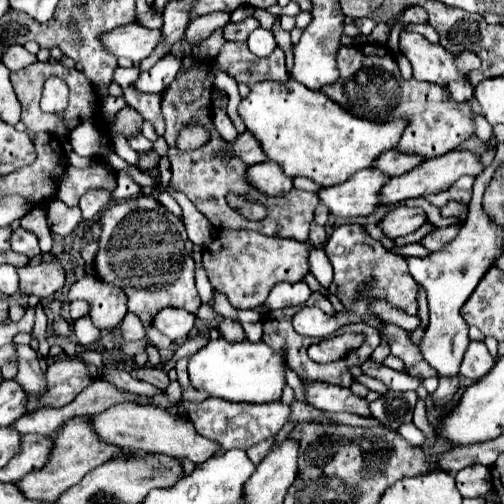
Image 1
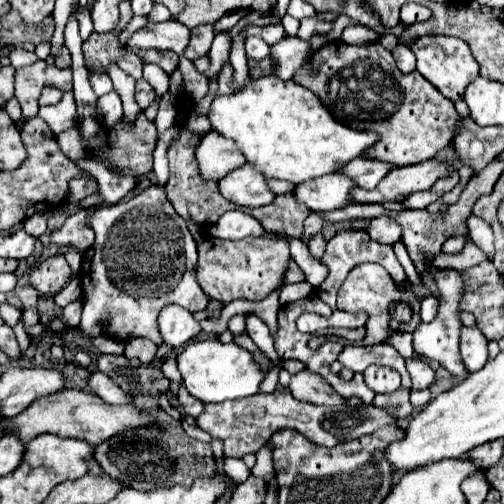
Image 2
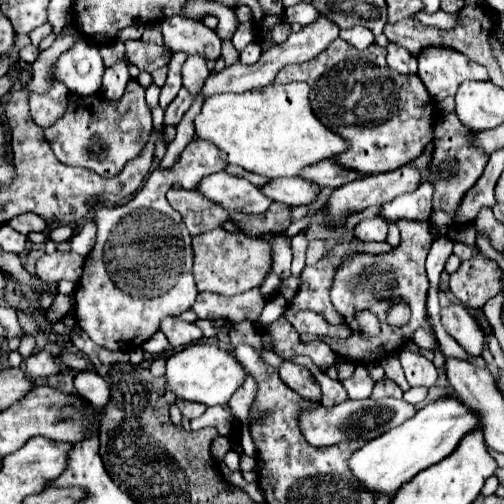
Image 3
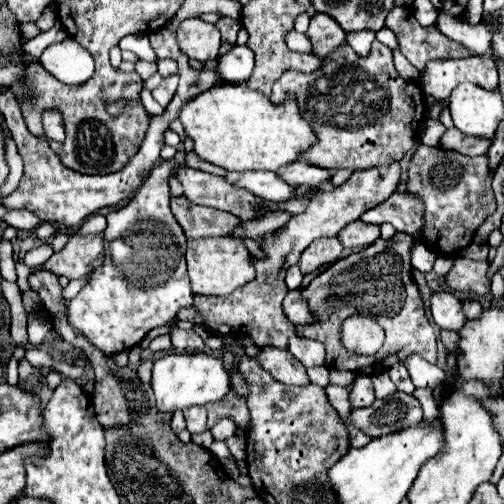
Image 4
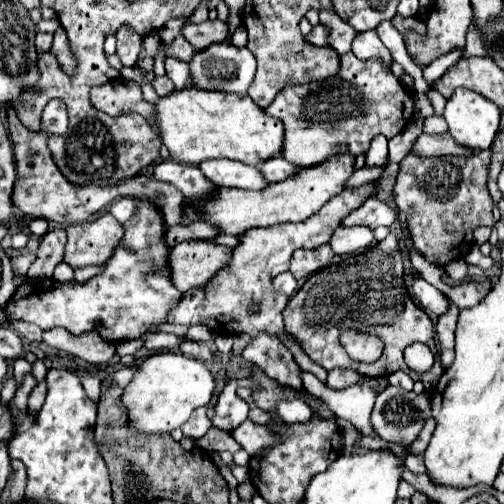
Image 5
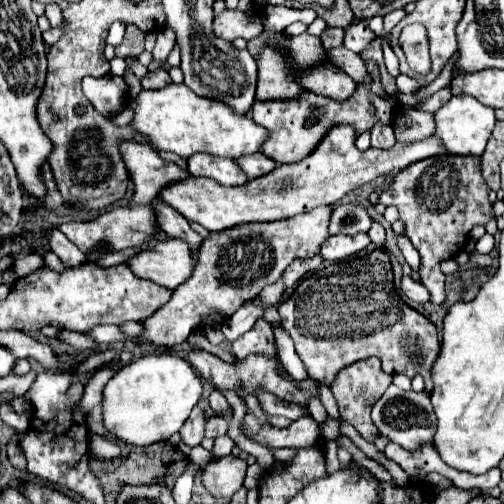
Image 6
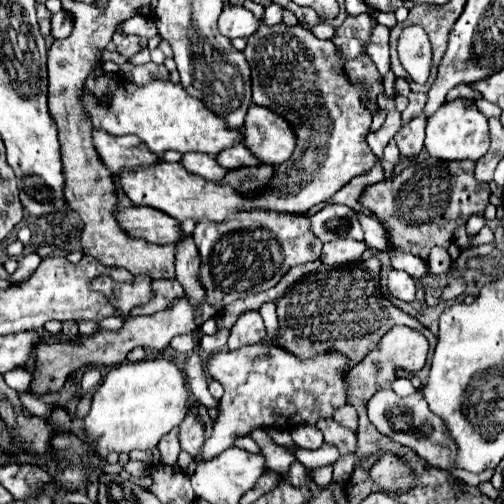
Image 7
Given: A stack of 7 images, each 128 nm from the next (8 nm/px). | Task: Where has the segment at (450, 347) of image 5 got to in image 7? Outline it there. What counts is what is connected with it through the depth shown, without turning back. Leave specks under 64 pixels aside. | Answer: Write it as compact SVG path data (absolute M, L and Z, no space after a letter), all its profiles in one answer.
M426 158L420 164L404 168L392 180L366 186L358 204L368 208L374 218L384 224L390 244L400 252L428 258L432 246L448 248L454 230L472 214L484 214L490 198L490 186L474 178L474 162L442 162Z

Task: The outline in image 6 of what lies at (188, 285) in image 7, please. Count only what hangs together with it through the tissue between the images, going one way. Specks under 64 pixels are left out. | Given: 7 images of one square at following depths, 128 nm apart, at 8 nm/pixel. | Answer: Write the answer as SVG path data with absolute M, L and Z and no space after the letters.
M156 202L156 220L158 220L158 226L166 232L168 238L178 238L178 240L188 242L188 248L190 248L192 256L198 252L202 236L198 236L190 228L188 220L182 214L178 214L176 210L172 210L170 206L166 206L162 202Z

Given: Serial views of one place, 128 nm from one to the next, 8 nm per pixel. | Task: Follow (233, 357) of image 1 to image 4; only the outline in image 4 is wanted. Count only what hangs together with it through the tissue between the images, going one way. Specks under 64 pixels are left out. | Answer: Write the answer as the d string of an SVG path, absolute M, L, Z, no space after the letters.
M166 354L158 358L152 368L152 390L156 396L156 408L162 414L174 414L190 406L204 406L220 400L230 390L230 374L222 360L210 354Z

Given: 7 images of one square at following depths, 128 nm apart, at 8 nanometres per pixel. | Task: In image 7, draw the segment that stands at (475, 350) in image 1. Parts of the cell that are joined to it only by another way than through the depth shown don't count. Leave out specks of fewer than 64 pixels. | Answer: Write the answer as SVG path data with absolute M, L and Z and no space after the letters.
M392 268L390 274L388 274L388 292L398 300L412 302L414 292L416 292L416 282L406 272L400 272L400 270Z

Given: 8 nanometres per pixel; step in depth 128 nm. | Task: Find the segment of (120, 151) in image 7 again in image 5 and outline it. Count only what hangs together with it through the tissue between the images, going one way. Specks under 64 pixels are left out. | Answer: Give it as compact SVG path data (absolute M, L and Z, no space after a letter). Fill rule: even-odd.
M162 160L160 164L154 166L152 172L154 180L160 182L168 182L172 186L176 186L184 196L196 200L196 198L204 198L210 192L214 192L214 184L198 170L198 166L192 164L178 164L174 160ZM121 198L110 206L110 214L118 220L118 222L126 222L132 214L136 212L136 200L134 198Z

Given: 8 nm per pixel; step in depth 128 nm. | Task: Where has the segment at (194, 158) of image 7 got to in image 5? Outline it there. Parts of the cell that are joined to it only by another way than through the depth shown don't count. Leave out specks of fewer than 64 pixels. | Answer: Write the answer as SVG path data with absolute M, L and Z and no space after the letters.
M204 160L198 168L216 186L262 190L268 184L268 180L260 174L258 166L240 164L234 160Z

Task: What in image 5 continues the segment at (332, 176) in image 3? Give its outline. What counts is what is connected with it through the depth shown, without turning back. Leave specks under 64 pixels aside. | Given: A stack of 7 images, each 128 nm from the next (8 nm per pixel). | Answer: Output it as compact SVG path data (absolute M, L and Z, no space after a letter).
M274 156L272 160L264 160L264 164L258 166L260 172L264 172L264 178L268 182L280 182L280 180L286 180L288 176L292 176L298 166L286 162L282 156Z

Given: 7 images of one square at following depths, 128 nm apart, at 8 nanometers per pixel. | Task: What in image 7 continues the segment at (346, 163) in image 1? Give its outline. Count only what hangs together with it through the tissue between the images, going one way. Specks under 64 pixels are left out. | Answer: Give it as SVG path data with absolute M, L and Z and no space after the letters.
M152 80L148 86L136 86L120 82L114 90L104 96L96 96L82 88L84 114L88 114L94 128L106 130L114 136L138 136L150 152L162 158L168 150L184 152L206 152L216 156L220 150L242 140L240 132L228 130L224 120L212 114L200 100L188 96L180 84L168 80Z

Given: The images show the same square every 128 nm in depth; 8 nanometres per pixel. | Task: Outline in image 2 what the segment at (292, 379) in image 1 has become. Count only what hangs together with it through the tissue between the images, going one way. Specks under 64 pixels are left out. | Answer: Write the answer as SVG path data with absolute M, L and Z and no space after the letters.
M252 314L252 316L246 320L246 332L250 334L250 338L256 342L256 346L258 346L260 350L264 350L264 354L266 354L274 364L280 362L280 356L278 356L276 350L274 350L274 342L272 342L272 338L270 338L270 334L268 334L268 326L266 326L264 320L260 320L256 314Z

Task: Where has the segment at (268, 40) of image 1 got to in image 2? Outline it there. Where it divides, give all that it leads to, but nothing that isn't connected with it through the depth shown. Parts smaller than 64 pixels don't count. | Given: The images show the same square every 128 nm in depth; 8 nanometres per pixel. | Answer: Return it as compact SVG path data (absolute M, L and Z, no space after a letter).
M250 36L246 40L246 56L252 60L264 60L270 54L270 46L258 38L258 36Z

